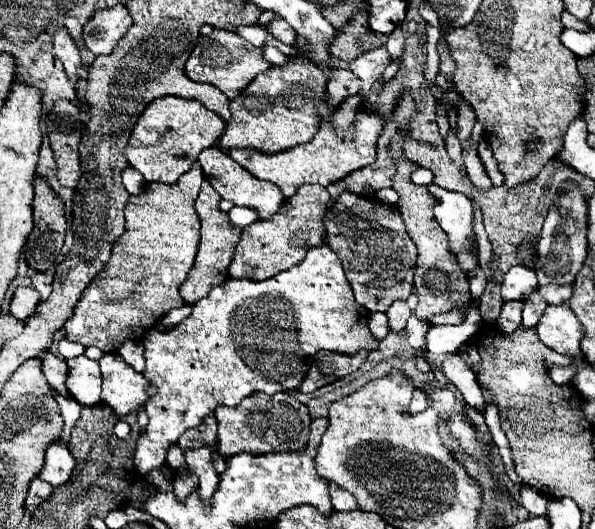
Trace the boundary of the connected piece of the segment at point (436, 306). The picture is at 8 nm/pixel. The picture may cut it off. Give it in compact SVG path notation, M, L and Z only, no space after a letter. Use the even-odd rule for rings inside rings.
M404 90L402 96L398 98L398 102L394 106L394 114L392 114L394 122L398 122L398 126L402 126L402 130L398 130L398 134L390 142L390 158L394 158L394 164L396 164L392 188L400 196L396 208L400 210L402 218L404 218L406 232L410 234L410 238L414 240L414 244L418 248L418 262L414 268L414 292L418 294L420 302L418 302L418 308L414 310L414 314L416 314L416 318L422 318L422 322L430 322L430 318L434 318L434 314L448 314L450 310L466 310L466 302L470 302L470 290L468 290L468 278L462 274L462 268L458 266L458 260L454 260L454 252L448 246L446 232L438 226L438 222L432 214L434 196L426 190L426 186L416 186L410 180L412 172L418 170L420 166L408 158L402 158L402 142L406 142L406 134L410 134L408 126L410 126L412 116L414 116L414 98L410 96L410 90Z

